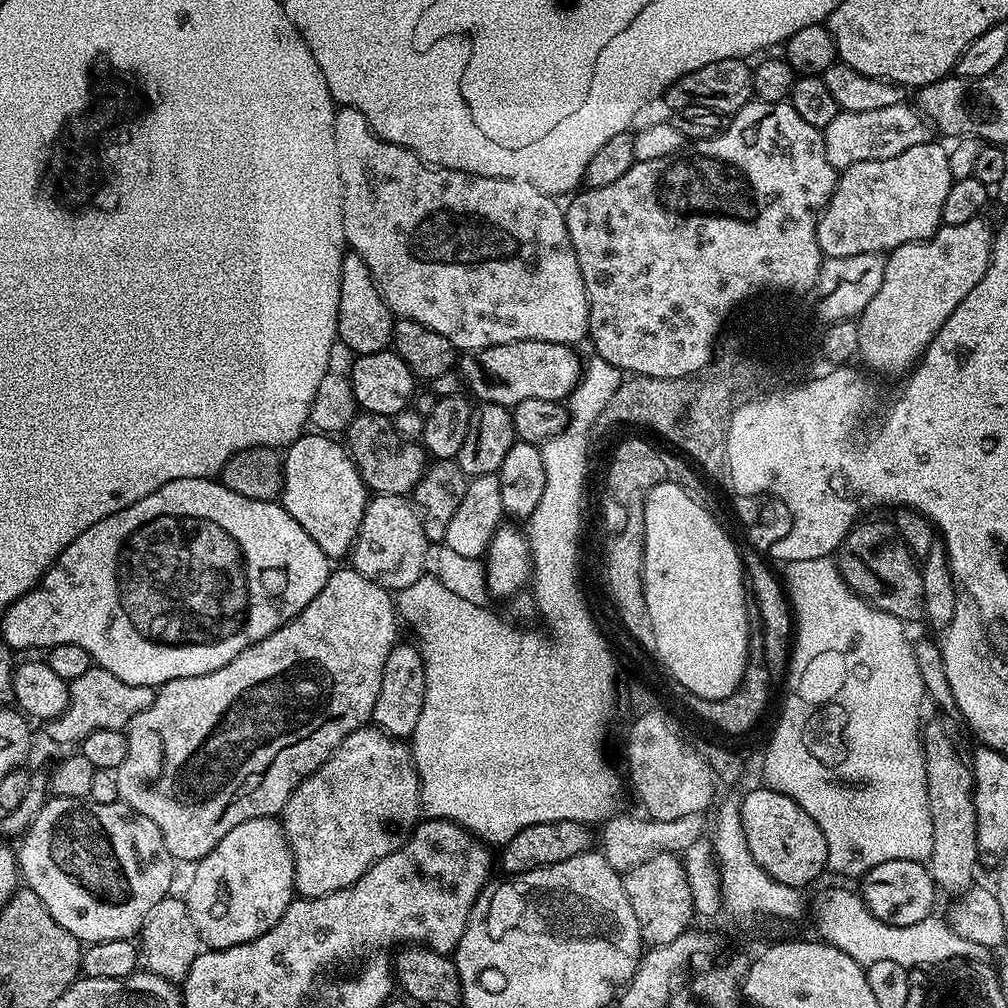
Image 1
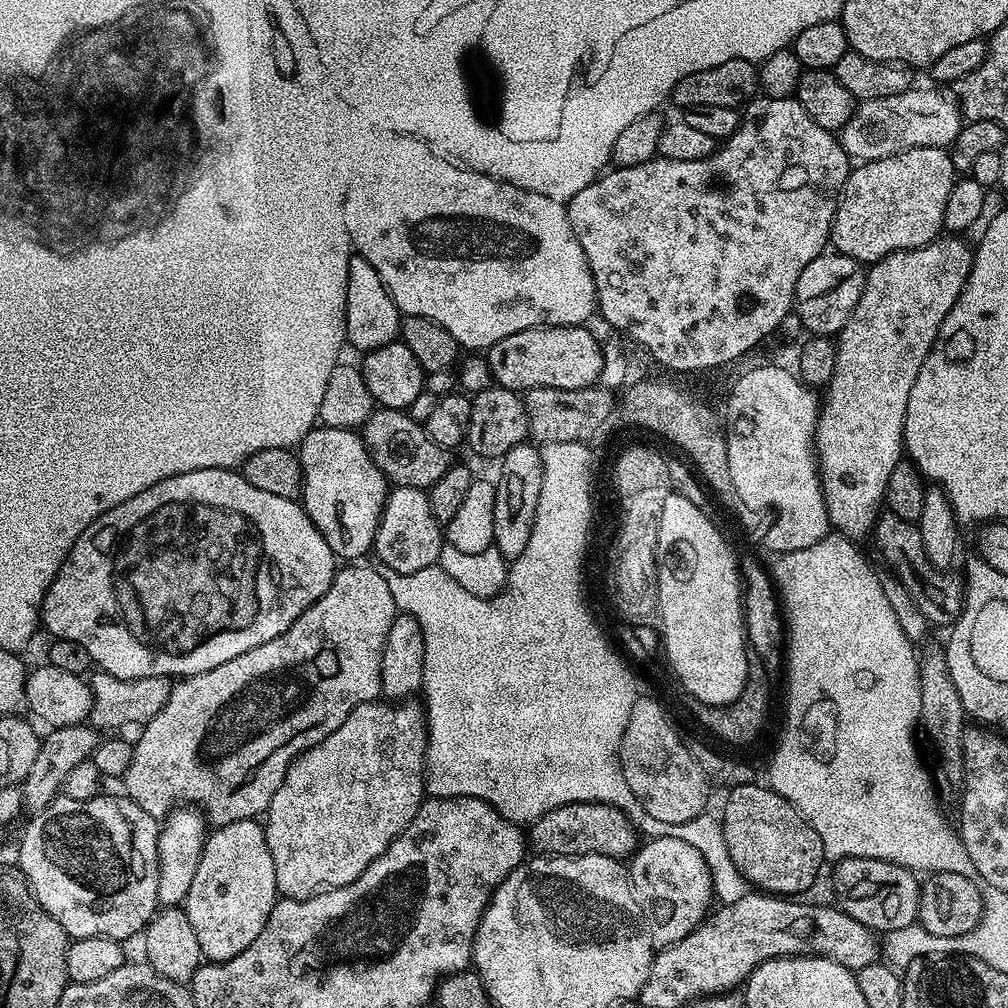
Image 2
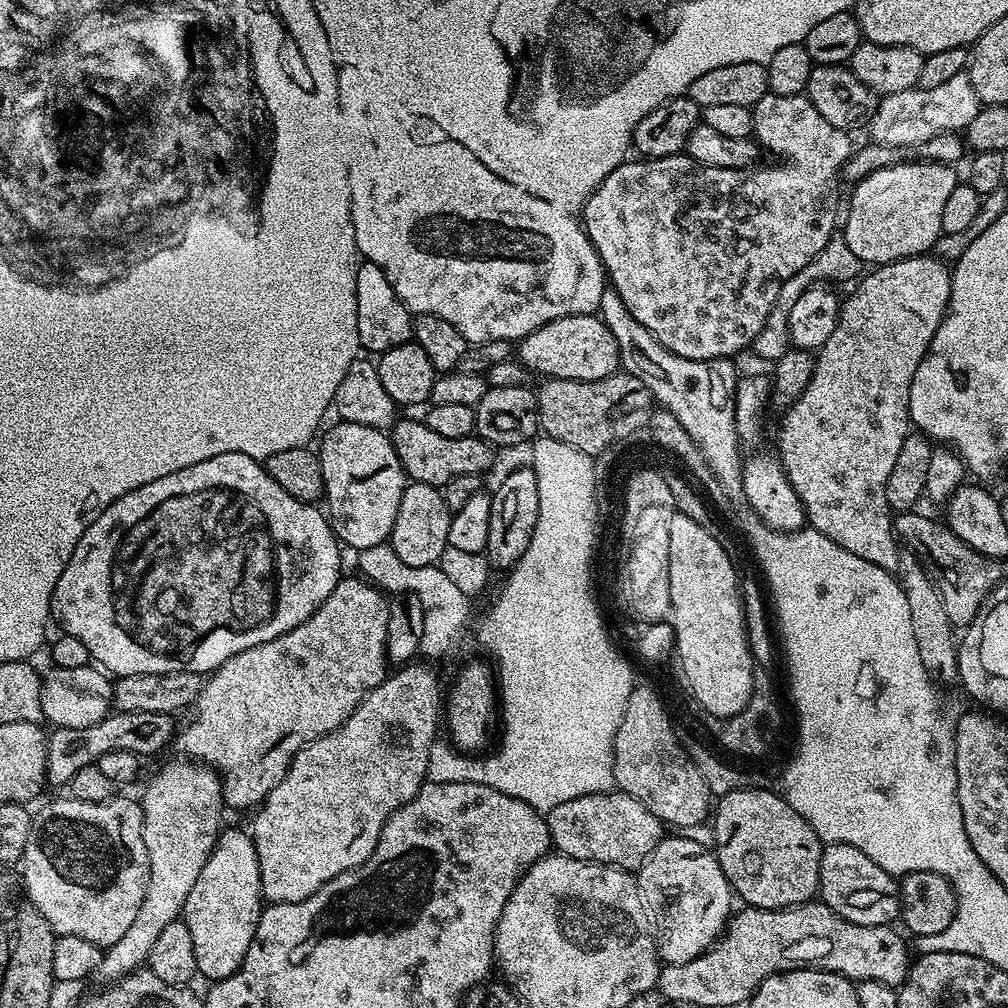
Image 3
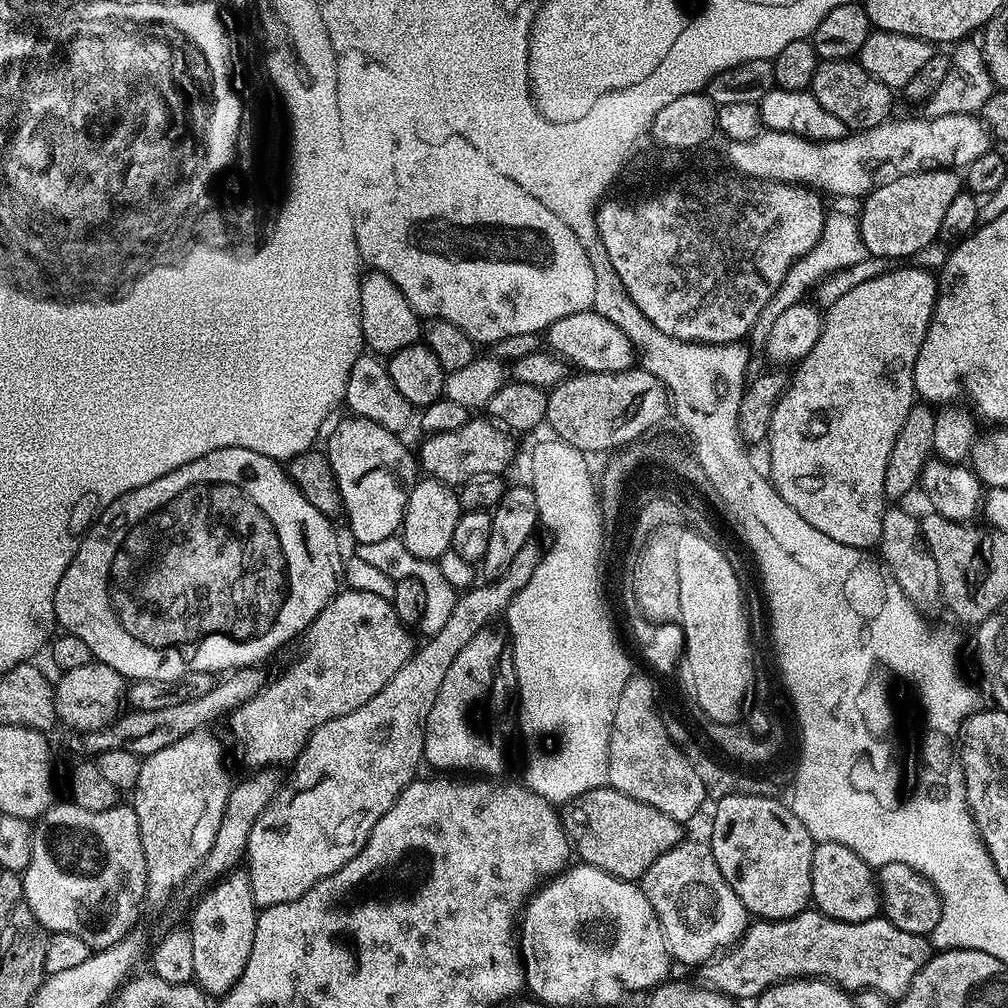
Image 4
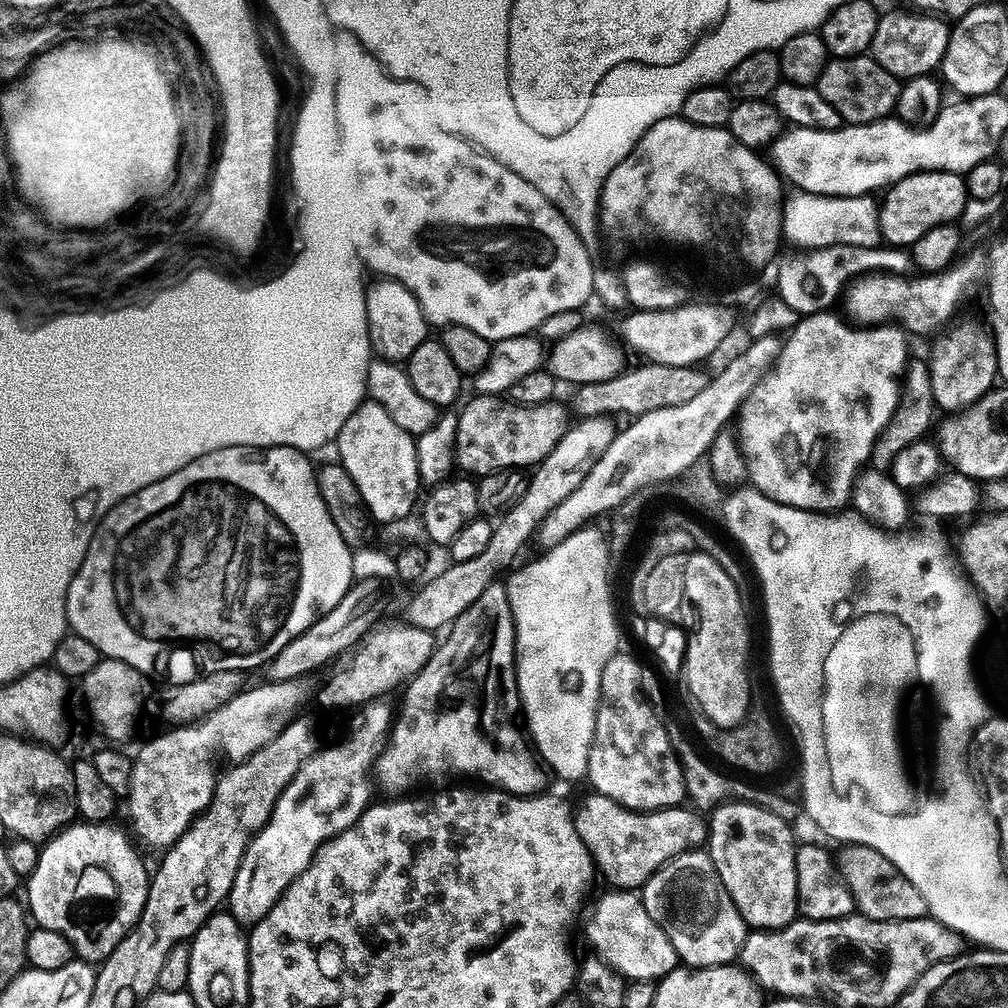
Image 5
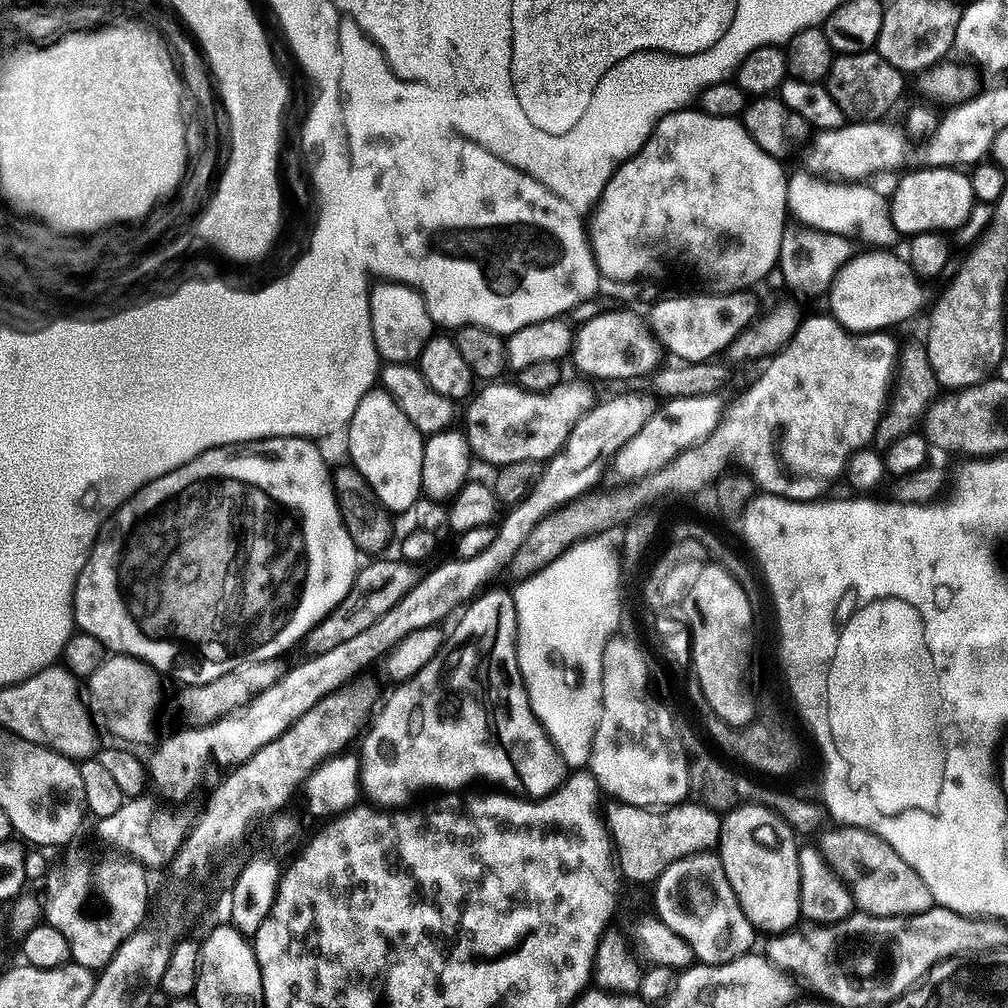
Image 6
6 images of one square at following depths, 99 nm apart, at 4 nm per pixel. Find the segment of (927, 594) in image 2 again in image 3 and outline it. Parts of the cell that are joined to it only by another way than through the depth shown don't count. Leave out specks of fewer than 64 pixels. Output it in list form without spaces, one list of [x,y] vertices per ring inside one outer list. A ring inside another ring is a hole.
[[[918,511],[899,513],[894,520],[894,531],[899,543],[913,552],[909,553],[919,561],[936,585],[942,598],[942,606],[946,606],[946,618],[950,618],[950,622],[957,629],[963,630],[978,615],[992,589],[1005,579],[1004,564],[999,559],[979,553],[966,542],[959,540],[947,523],[939,524],[938,521],[931,520]]]

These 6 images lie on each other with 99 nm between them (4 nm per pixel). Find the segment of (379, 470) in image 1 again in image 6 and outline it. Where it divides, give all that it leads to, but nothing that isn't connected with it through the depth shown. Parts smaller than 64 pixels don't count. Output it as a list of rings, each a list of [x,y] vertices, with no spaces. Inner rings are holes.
[[[565,379],[549,392],[531,392],[515,382],[488,382],[484,388],[467,401],[468,445],[472,447],[473,457],[485,460],[488,464],[499,466],[510,462],[551,460],[566,442],[570,430],[597,403],[598,396],[592,393],[593,385],[587,379]]]

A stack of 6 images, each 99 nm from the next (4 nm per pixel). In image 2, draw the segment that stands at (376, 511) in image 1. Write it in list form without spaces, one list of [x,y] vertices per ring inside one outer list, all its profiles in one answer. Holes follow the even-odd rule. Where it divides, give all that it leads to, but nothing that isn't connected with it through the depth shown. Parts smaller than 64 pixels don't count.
[[[414,486],[393,487],[384,500],[380,525],[376,531],[374,556],[384,568],[398,574],[414,574],[414,570],[426,570],[440,559],[440,548],[446,543],[442,525],[434,518],[428,492]]]

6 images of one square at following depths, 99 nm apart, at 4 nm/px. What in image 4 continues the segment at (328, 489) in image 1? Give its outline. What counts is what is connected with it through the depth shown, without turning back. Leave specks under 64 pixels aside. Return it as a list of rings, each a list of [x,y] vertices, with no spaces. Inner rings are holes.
[[[349,415],[347,419],[333,430],[326,455],[339,484],[340,496],[345,504],[344,512],[352,527],[353,541],[356,544],[382,542],[382,538],[390,538],[401,531],[408,495],[412,493],[418,479],[418,460],[413,453],[412,456],[408,453],[407,446],[400,441],[401,437],[397,433],[386,430],[378,422],[354,415]]]

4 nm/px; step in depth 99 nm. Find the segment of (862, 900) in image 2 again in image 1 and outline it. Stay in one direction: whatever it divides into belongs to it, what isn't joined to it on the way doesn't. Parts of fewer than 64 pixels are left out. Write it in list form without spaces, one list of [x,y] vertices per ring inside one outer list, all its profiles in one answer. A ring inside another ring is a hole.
[[[891,860],[874,866],[862,877],[858,893],[870,914],[890,926],[911,926],[933,915],[938,889],[932,873],[918,860]]]

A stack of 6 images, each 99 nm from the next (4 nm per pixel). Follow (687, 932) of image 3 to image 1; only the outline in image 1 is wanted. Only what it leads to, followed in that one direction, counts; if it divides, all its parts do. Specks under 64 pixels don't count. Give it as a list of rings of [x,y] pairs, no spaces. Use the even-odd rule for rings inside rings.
[[[663,852],[642,866],[634,866],[623,873],[626,886],[626,898],[630,898],[630,906],[634,906],[634,914],[638,914],[638,926],[642,930],[645,941],[649,945],[674,942],[683,932],[689,931],[694,911],[690,882],[687,881],[685,861],[679,855]]]

